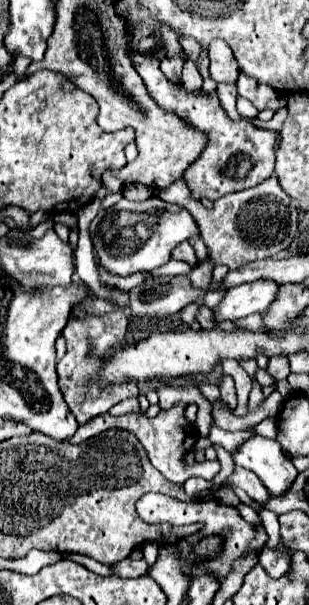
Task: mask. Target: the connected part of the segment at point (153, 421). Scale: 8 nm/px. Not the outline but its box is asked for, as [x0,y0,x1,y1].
[69,404,221,484]

